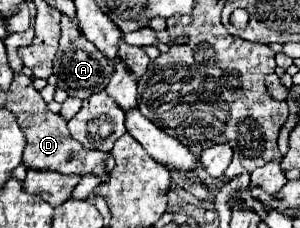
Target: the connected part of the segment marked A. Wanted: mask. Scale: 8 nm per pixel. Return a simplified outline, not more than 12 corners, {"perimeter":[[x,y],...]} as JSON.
{"perimeter":[[61,18],[55,58],[59,88],[71,98],[107,88],[111,62]]}

